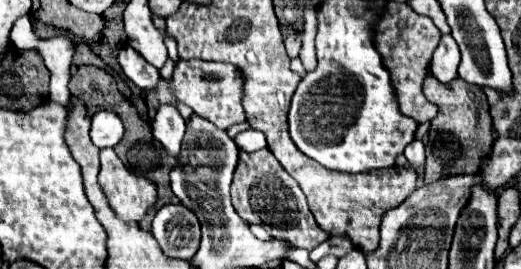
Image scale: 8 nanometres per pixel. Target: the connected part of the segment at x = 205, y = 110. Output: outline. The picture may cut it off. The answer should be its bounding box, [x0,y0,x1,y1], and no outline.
[146,60,246,130]

